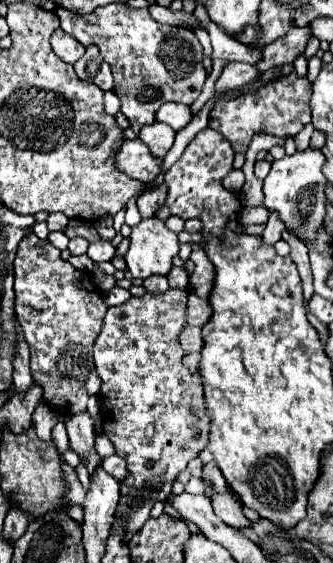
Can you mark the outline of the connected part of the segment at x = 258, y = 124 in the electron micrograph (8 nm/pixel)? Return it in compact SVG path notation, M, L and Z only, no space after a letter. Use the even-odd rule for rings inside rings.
M295 70L285 77L280 77L269 83L254 93L241 94L239 98L233 100L219 102L210 112L208 126L221 132L231 144L235 152L247 152L247 146L253 138L255 132L267 132L279 138L285 136L295 136L297 132L301 132L301 128L311 122L311 110L309 110L309 100L311 100L311 88L309 88L309 80L307 76L298 77Z

